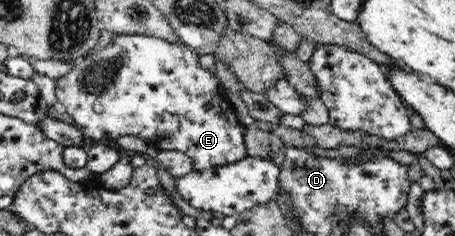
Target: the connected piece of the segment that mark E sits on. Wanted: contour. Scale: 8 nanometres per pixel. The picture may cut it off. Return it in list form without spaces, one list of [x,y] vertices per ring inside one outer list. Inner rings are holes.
[[[118,35],[108,47],[95,52],[92,56],[87,56],[77,61],[76,66],[70,70],[64,76],[55,79],[56,80],[56,95],[57,100],[61,105],[65,106],[65,112],[75,119],[75,123],[79,123],[82,127],[82,133],[84,137],[91,139],[117,139],[123,137],[123,135],[139,135],[143,137],[145,141],[151,143],[153,147],[157,147],[160,151],[171,151],[171,149],[177,149],[181,153],[185,154],[190,159],[190,165],[197,171],[211,170],[221,166],[229,165],[243,158],[247,158],[247,146],[244,143],[243,125],[237,121],[237,117],[233,115],[233,109],[229,103],[225,103],[223,99],[223,93],[219,91],[219,81],[210,71],[201,69],[199,67],[199,57],[197,53],[193,53],[188,45],[183,44],[181,40],[170,42],[160,39],[155,36],[147,35]]]

